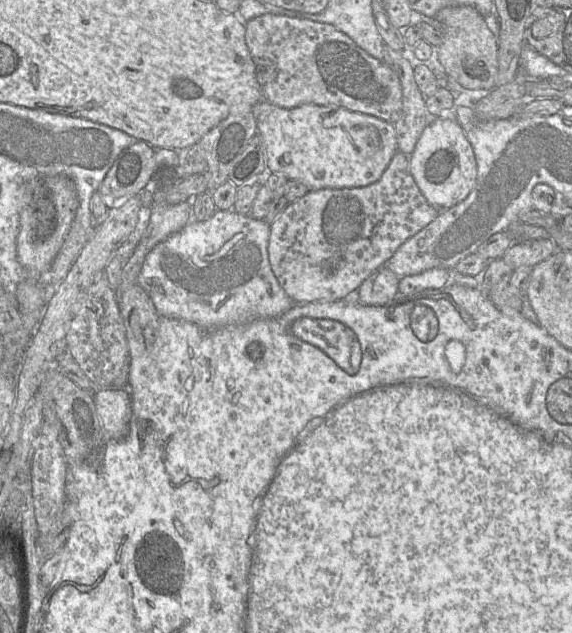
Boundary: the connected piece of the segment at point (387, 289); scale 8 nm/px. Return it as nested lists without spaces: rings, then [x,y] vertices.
[[[382,266],[358,288],[358,301],[363,305],[384,306],[396,298],[399,277],[386,266]]]

